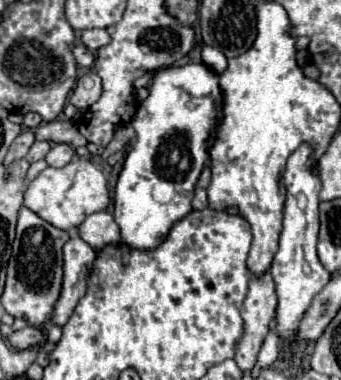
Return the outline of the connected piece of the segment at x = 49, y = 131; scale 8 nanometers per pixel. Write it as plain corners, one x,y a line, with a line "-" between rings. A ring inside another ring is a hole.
56,120
52,124
40,124
36,128
36,140
50,140
52,142
68,142
74,148
78,146
86,146
86,138
74,128
74,124
70,120

